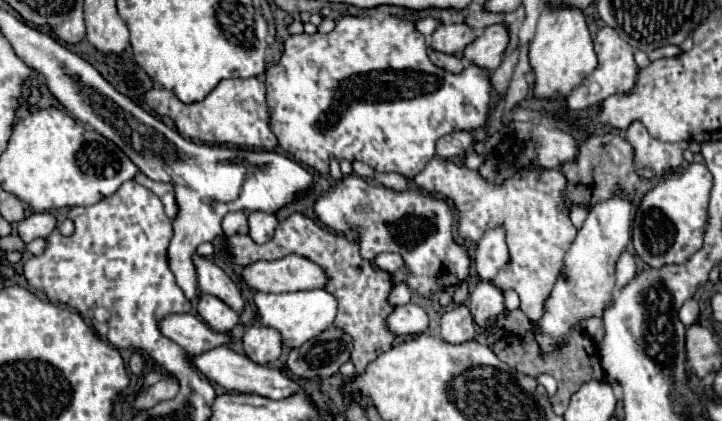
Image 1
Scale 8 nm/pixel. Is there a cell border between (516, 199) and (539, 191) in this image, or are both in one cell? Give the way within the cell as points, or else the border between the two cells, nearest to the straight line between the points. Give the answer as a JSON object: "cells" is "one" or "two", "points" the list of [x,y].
{"cells":"one","points":[[528,193]]}

